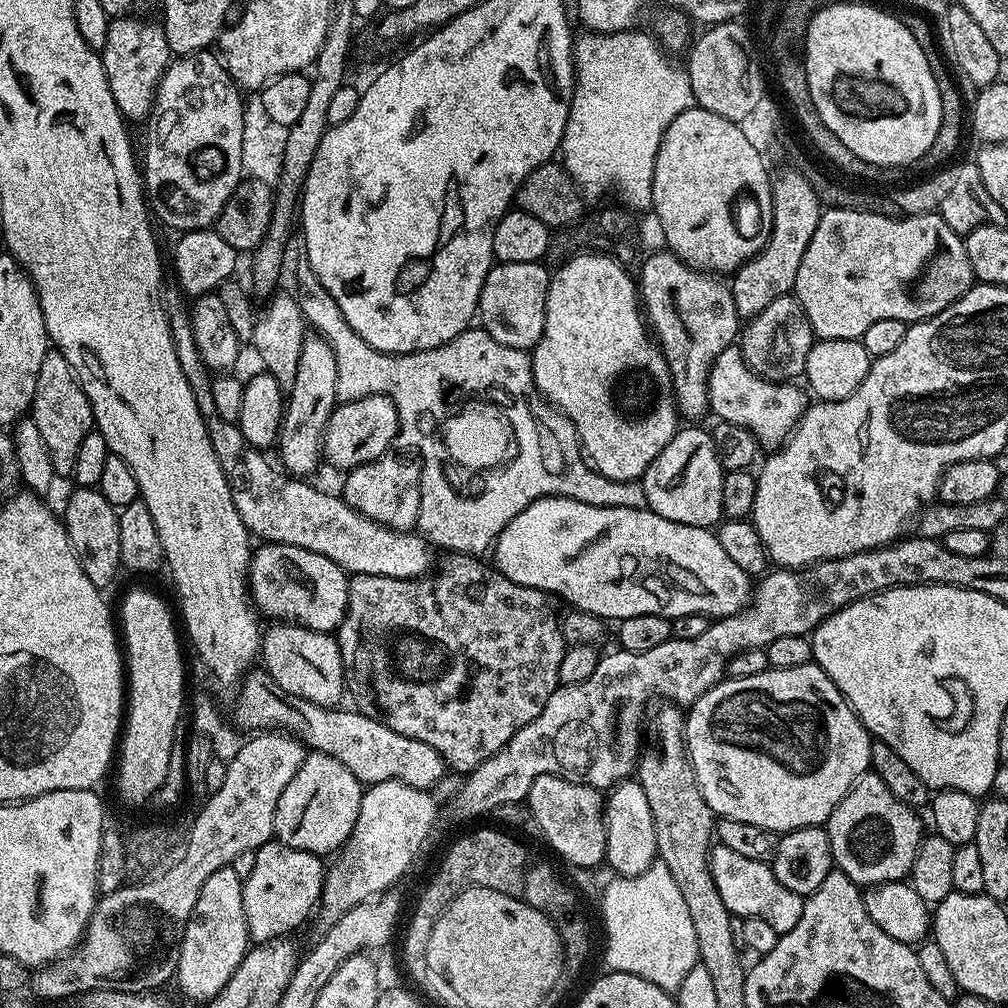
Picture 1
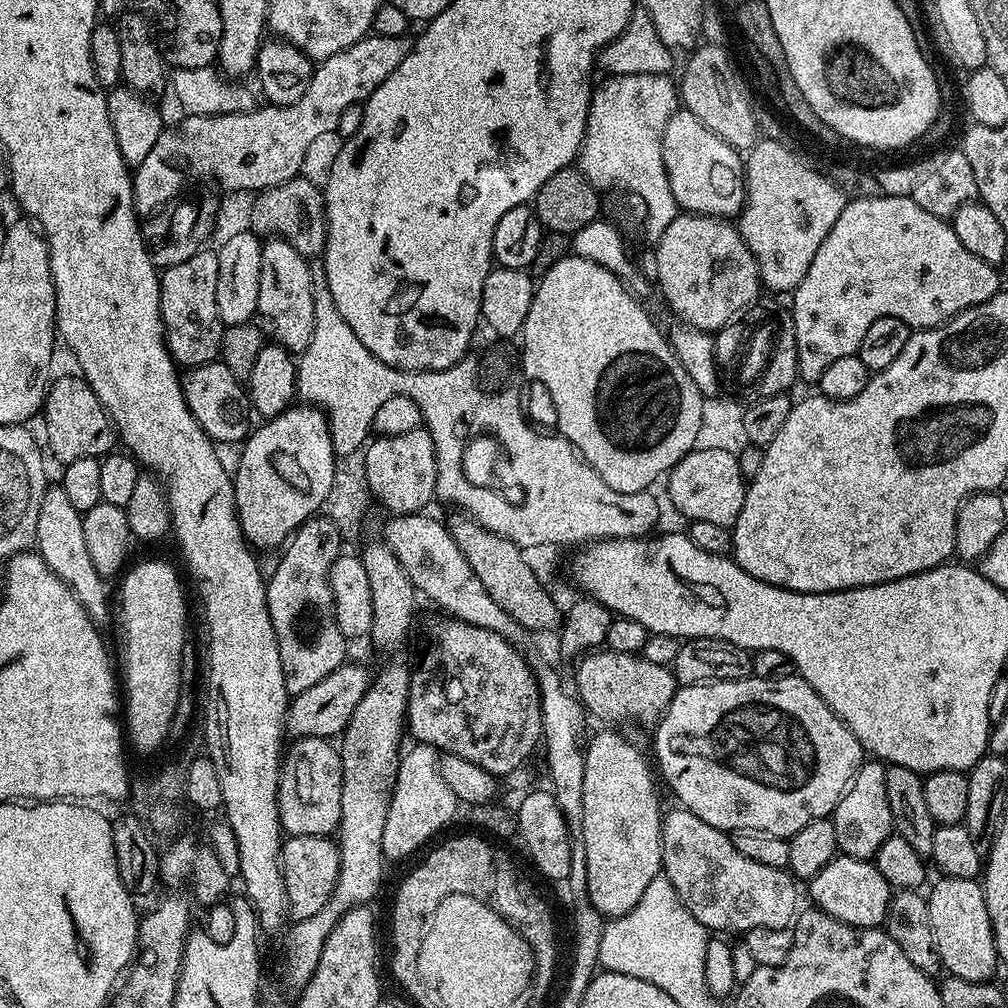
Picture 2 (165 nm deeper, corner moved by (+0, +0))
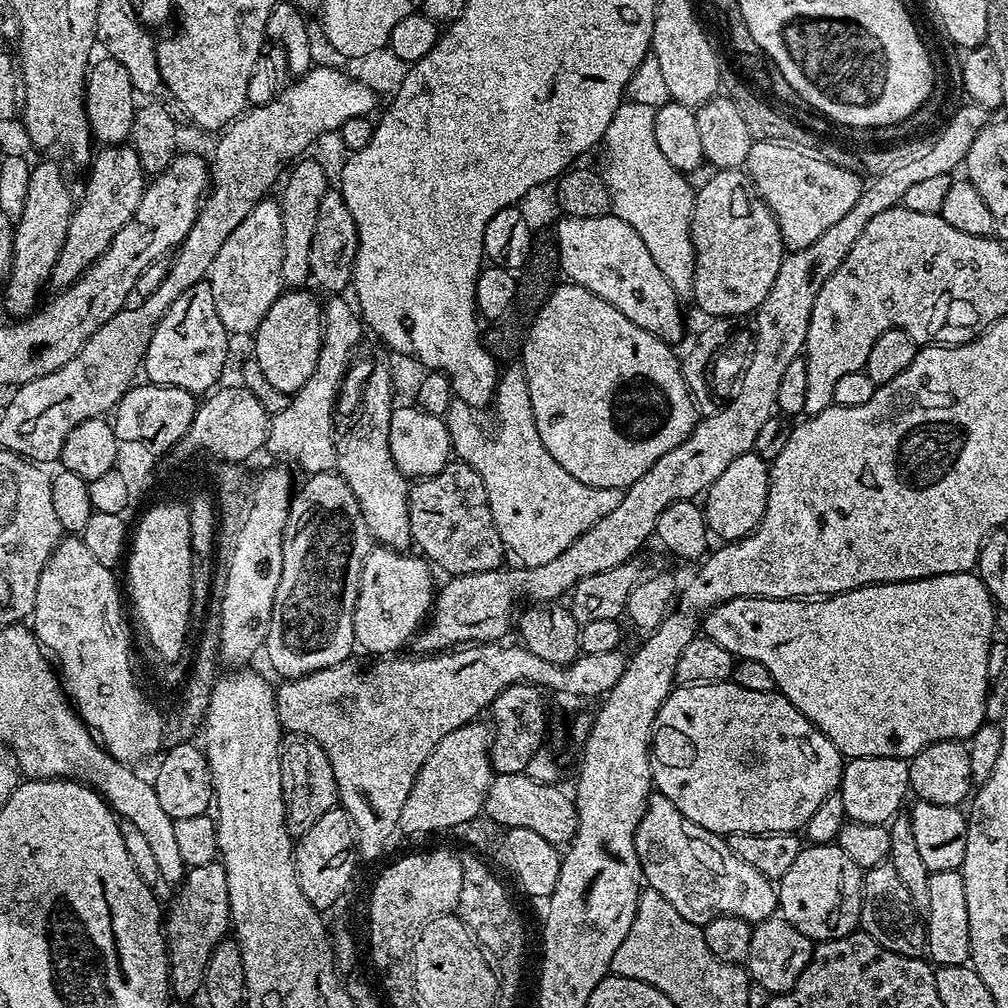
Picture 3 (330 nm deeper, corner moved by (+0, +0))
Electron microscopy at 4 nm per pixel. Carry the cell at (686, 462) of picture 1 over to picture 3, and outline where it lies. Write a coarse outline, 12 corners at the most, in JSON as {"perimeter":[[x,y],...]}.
{"perimeter":[[753,450],[709,486],[708,531],[741,540],[766,514],[769,461]]}

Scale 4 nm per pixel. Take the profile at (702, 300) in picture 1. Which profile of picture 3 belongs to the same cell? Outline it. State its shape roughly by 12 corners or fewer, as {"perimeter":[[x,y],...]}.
{"perimeter":[[738,168],[695,189],[691,299],[755,313],[786,249]]}

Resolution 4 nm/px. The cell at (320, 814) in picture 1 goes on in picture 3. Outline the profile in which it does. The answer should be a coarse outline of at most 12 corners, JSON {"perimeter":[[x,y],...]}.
{"perimeter":[[296,736],[280,753],[288,831],[337,807],[330,758]]}

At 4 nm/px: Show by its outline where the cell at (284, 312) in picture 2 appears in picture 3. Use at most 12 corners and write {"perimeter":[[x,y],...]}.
{"perimeter":[[319,159],[284,184],[285,285],[309,283],[318,208],[330,191]]}

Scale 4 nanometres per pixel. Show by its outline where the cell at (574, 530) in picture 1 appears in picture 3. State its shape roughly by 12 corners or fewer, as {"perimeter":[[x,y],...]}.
{"perimeter":[[975,571],[719,604],[841,756],[985,724]]}

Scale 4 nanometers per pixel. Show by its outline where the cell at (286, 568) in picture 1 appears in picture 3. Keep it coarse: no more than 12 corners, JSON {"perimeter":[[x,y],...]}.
{"perimeter":[[373,546],[354,606],[357,645],[376,658],[425,627],[427,559]]}

